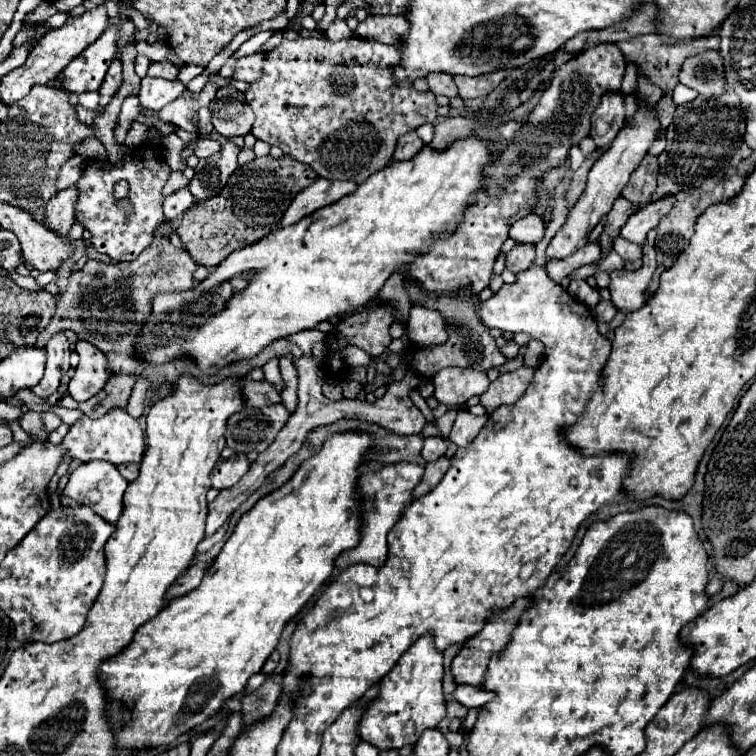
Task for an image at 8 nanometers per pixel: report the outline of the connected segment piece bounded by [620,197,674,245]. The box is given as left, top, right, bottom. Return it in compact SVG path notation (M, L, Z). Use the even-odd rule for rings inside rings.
M664 197L664 199L656 201L656 203L646 205L644 209L640 209L638 213L634 213L634 215L622 225L620 237L628 239L628 241L632 241L632 243L642 245L644 239L646 239L646 235L648 235L648 231L658 225L658 221L670 211L672 205L674 205L674 197Z

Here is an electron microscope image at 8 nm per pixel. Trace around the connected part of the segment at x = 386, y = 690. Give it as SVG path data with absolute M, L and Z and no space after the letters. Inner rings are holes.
M428 633L424 635L424 639L418 639L406 651L406 655L398 659L394 669L390 669L390 675L386 675L380 681L380 691L376 699L370 701L360 719L358 737L374 745L376 749L400 749L402 745L416 743L424 729L438 727L438 723L446 715L442 675L444 675L442 653L436 653L432 635ZM404 731L410 735L406 735Z

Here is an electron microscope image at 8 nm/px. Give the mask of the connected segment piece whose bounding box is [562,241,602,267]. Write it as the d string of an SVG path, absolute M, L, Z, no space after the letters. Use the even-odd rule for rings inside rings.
M592 241L586 247L582 247L580 251L576 251L574 255L570 255L568 259L562 259L562 263L564 263L564 267L582 267L582 265L598 261L600 255L602 255L602 249L598 247L598 241Z

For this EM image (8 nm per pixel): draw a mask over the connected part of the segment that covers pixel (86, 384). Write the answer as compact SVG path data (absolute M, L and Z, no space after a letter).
M86 341L76 343L76 353L80 355L80 365L70 379L70 395L76 401L86 401L94 397L108 381L106 357Z

